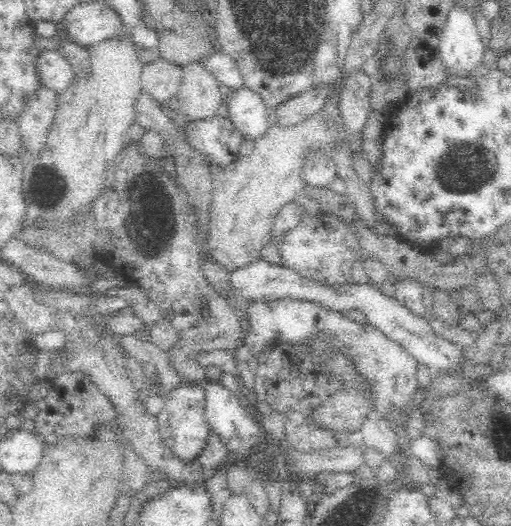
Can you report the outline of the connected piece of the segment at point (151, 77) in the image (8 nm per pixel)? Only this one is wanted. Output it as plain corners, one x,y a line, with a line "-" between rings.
163,58
144,63
140,70
141,86
161,105
174,102
183,81
182,64
174,64

